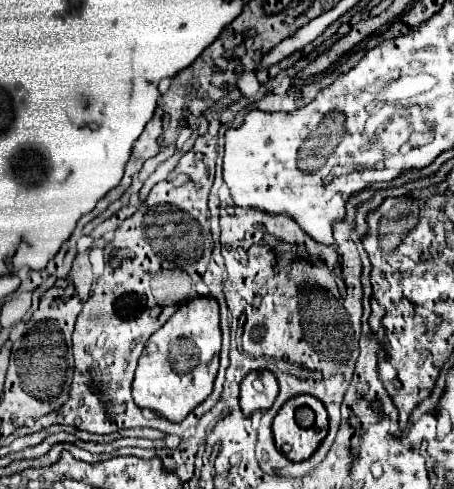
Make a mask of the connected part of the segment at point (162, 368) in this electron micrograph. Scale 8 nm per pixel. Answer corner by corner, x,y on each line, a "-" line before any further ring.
195,298
183,304
161,330
157,330
135,370
133,400
139,408
149,408
169,422
181,422
193,408
197,408
211,392
219,370
221,328
219,304
213,298

